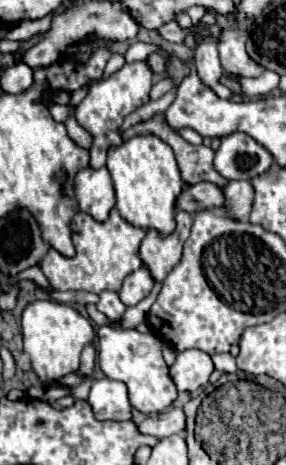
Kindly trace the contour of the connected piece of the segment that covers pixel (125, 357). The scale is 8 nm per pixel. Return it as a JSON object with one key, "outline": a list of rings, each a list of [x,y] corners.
{"outline":[[[100,326],[100,330],[98,330],[98,364],[110,380],[120,380],[128,386],[130,404],[134,410],[138,410],[142,414],[164,412],[176,400],[176,386],[170,380],[168,366],[162,358],[162,342],[154,334],[140,334],[136,330],[118,330],[118,328],[110,328],[110,326]]]}

